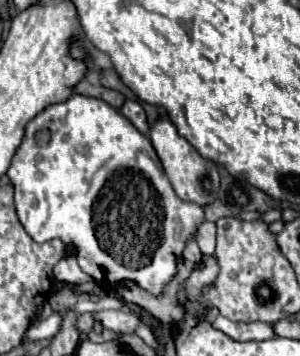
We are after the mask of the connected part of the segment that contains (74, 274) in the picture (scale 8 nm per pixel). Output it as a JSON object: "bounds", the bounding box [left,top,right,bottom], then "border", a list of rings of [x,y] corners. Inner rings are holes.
{"bounds":[54,255,90,283],"border":[[[70,255],[60,259],[54,265],[54,279],[56,281],[66,281],[66,283],[82,283],[82,281],[90,281],[90,277],[78,267],[78,261]]]}

